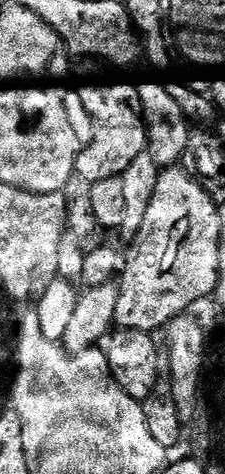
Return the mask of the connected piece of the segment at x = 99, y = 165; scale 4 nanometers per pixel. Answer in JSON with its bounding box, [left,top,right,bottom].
[77,81,148,182]

